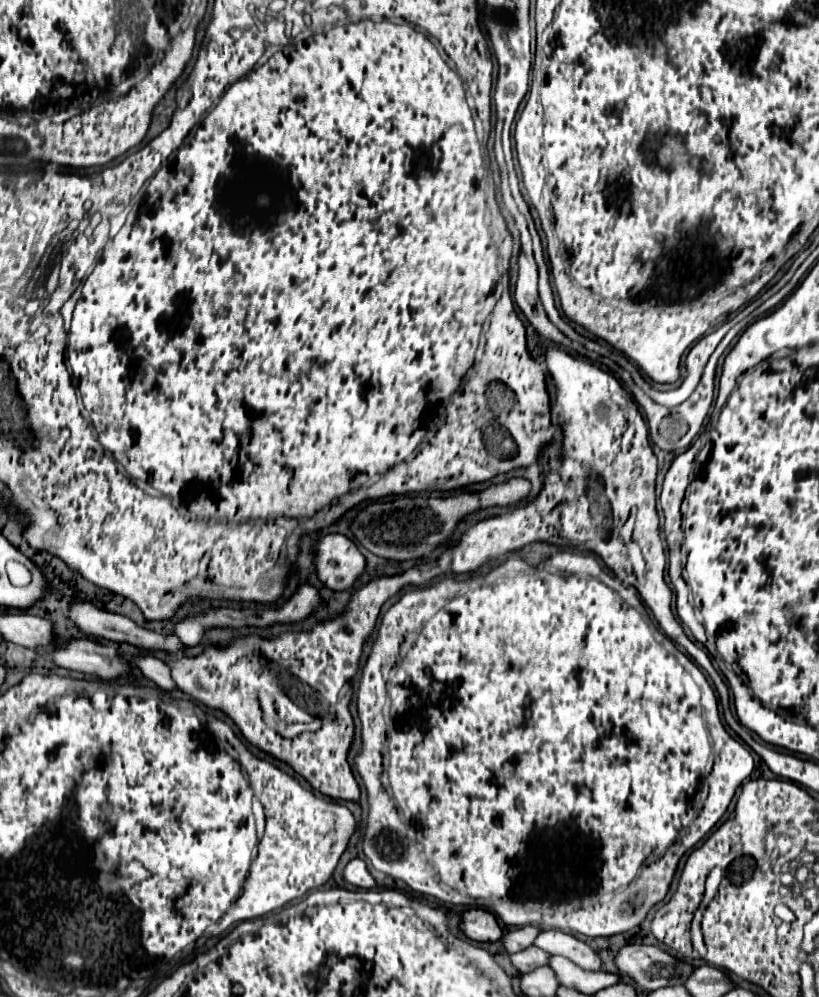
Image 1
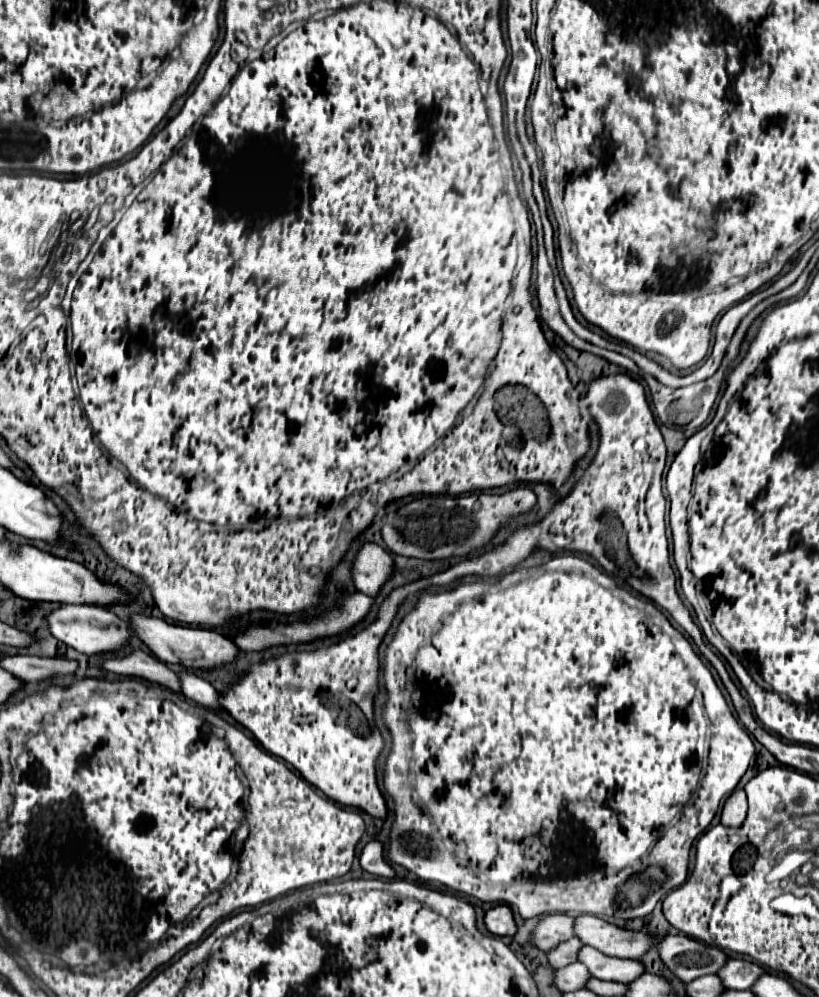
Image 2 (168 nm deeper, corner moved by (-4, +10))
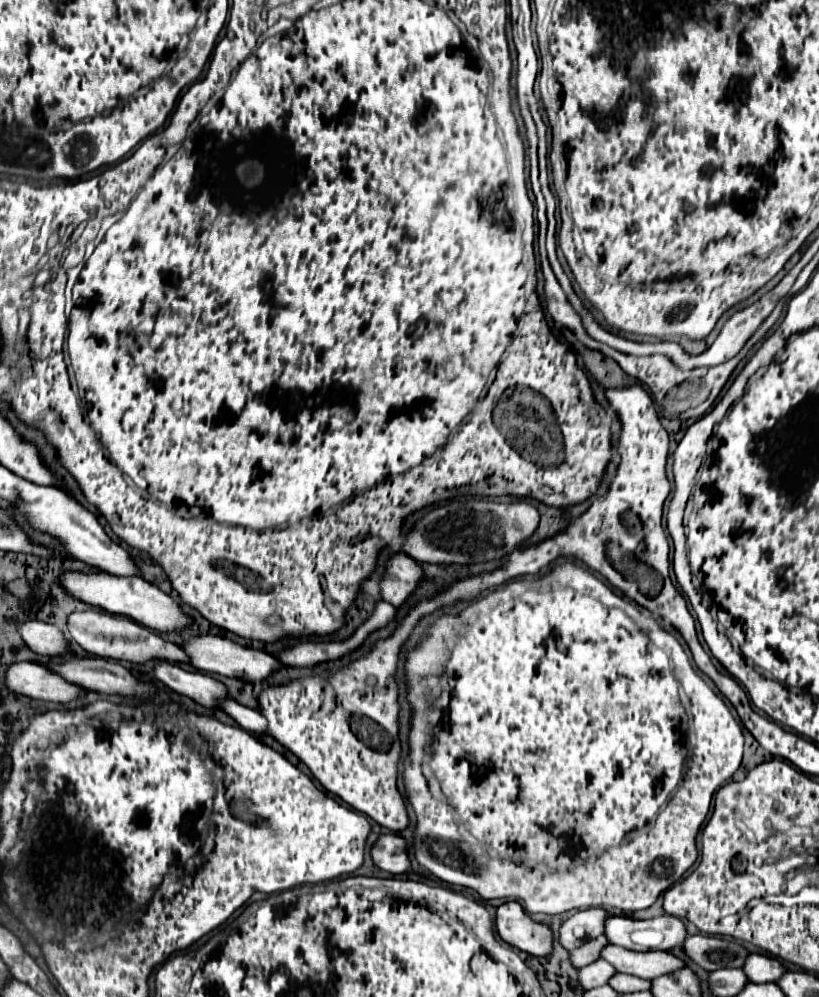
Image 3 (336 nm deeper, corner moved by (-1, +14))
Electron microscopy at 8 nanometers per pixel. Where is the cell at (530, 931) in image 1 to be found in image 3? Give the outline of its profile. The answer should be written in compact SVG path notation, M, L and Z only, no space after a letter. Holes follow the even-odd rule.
M600 908L580 910L562 922L558 930L558 942L566 948L578 948L586 940L592 940L602 934L602 918L608 918L608 912Z

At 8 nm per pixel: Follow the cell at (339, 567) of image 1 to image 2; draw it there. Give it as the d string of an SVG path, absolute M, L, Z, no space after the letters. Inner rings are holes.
M365 544L353 564L355 588L367 596L377 596L395 568L393 556L377 544Z

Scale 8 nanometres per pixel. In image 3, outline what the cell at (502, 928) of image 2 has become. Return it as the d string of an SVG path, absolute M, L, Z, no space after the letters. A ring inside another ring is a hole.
M504 902L498 906L496 930L504 942L532 956L546 956L553 950L552 930L546 924L530 920L518 902Z

